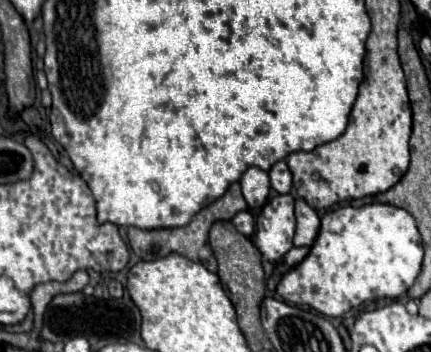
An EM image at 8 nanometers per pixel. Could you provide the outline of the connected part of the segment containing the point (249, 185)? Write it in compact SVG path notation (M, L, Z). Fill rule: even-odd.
M250 166L242 174L240 186L242 186L242 194L244 194L246 202L248 202L248 208L258 210L268 202L270 180L268 180L268 174L264 170L260 170L258 166Z

